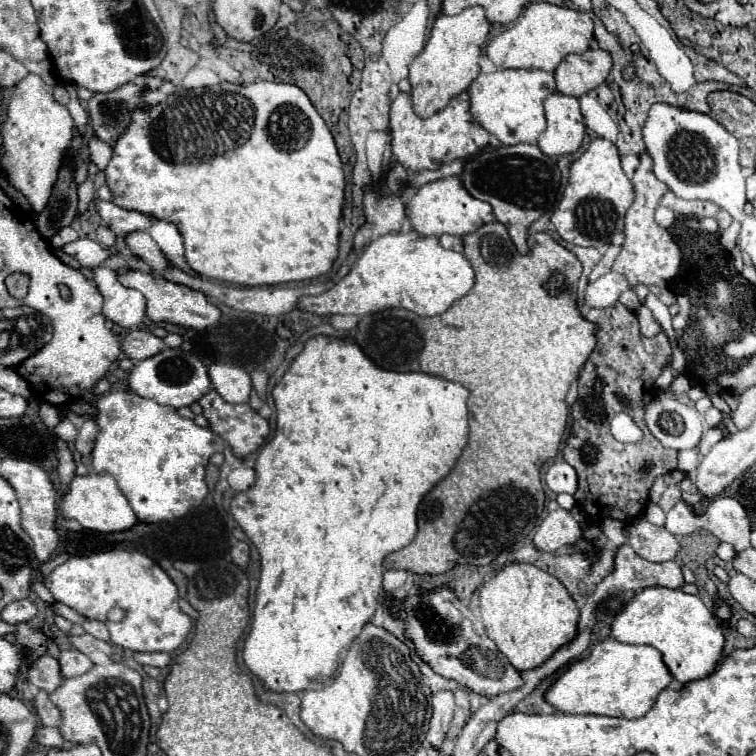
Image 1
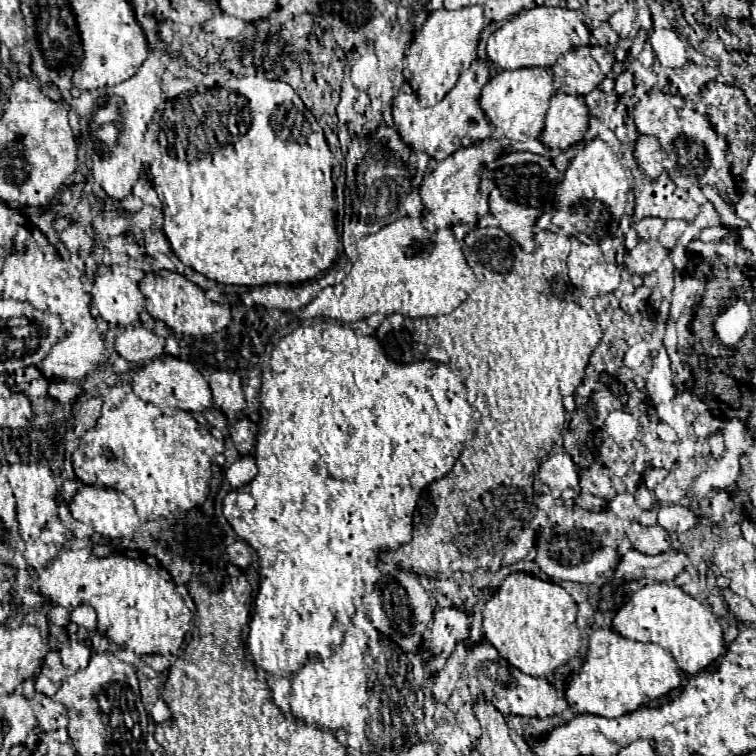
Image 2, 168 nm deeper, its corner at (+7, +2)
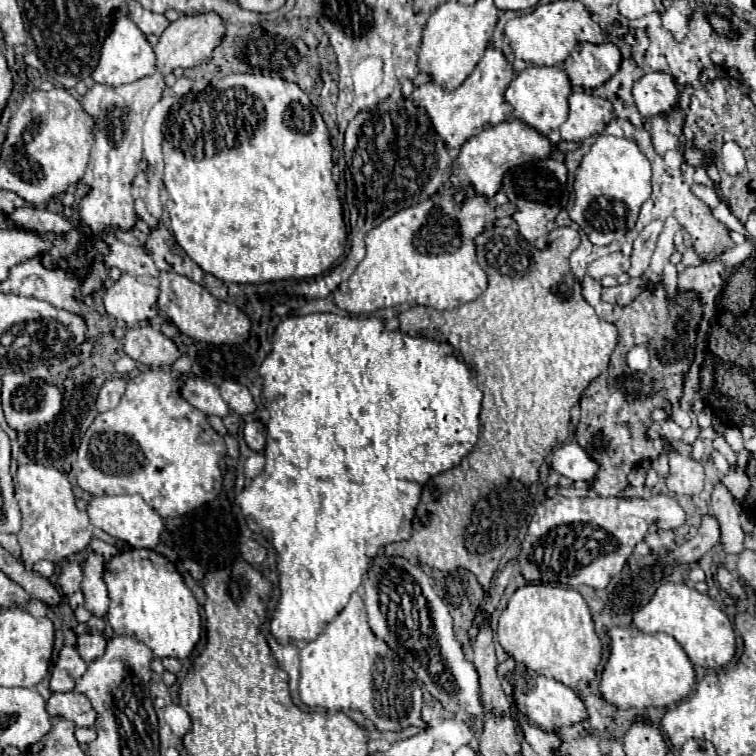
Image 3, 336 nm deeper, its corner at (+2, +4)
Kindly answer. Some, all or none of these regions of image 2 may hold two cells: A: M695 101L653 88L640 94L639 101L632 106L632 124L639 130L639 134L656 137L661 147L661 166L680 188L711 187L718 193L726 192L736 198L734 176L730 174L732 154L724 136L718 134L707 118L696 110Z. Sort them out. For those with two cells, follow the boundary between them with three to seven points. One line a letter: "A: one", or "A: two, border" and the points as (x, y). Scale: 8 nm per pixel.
A: one

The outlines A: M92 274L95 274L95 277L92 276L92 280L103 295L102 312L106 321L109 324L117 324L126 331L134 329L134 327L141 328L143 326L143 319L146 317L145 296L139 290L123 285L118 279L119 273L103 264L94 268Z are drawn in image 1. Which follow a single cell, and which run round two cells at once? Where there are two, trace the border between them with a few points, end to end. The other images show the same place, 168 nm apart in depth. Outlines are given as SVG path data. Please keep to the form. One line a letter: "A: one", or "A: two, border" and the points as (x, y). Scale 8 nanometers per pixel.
A: one

